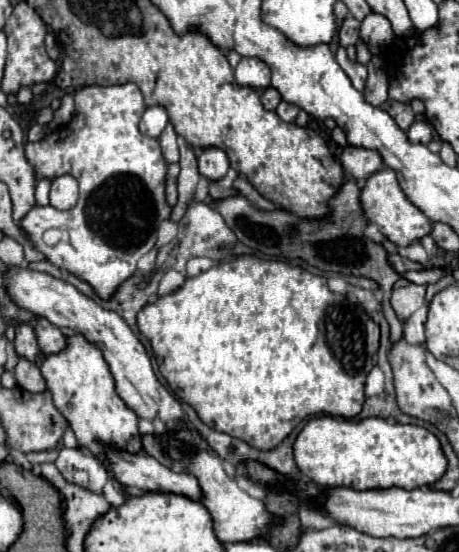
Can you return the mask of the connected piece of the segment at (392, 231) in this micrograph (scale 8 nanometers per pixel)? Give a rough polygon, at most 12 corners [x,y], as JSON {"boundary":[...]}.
{"boundary":[[391,168],[367,178],[367,220],[397,246],[431,234],[433,222],[403,194]]}

